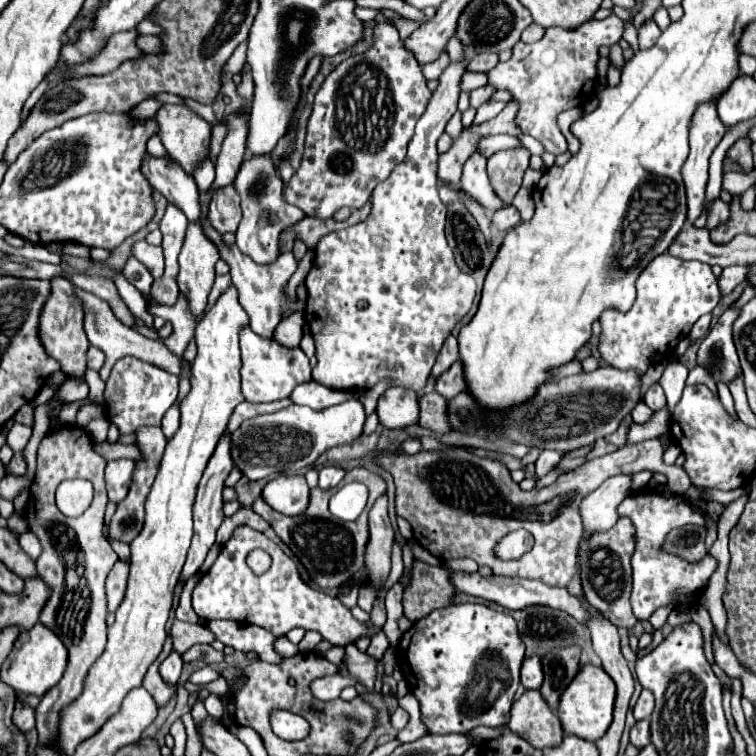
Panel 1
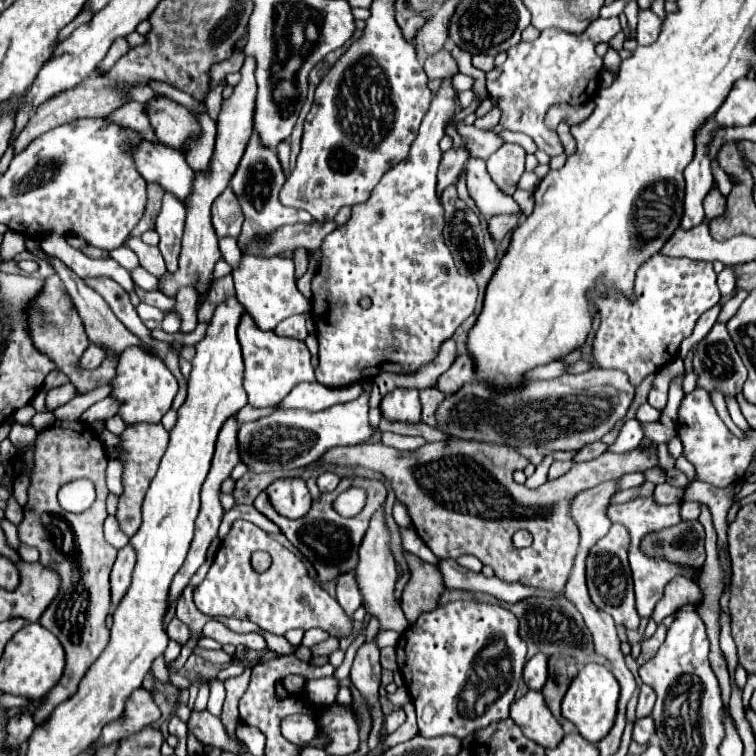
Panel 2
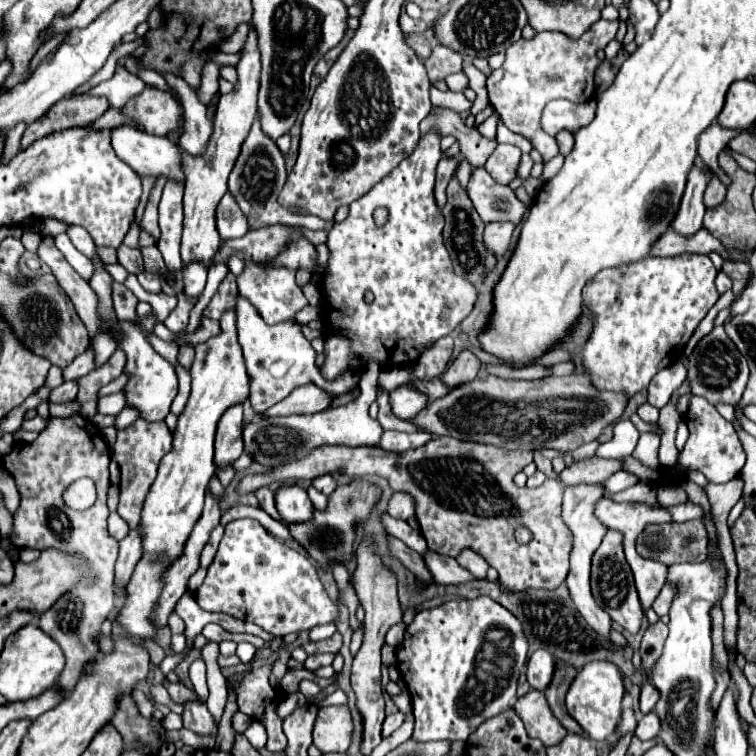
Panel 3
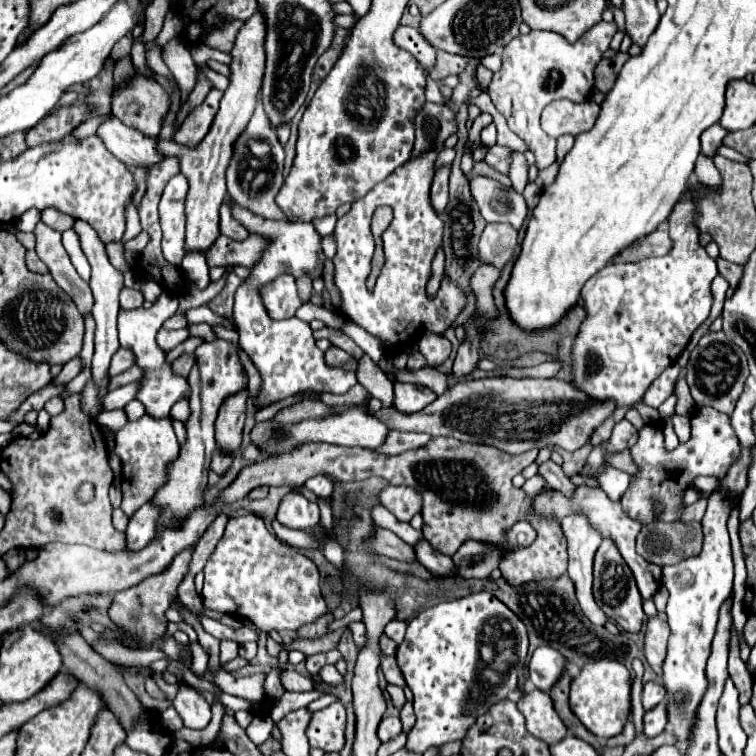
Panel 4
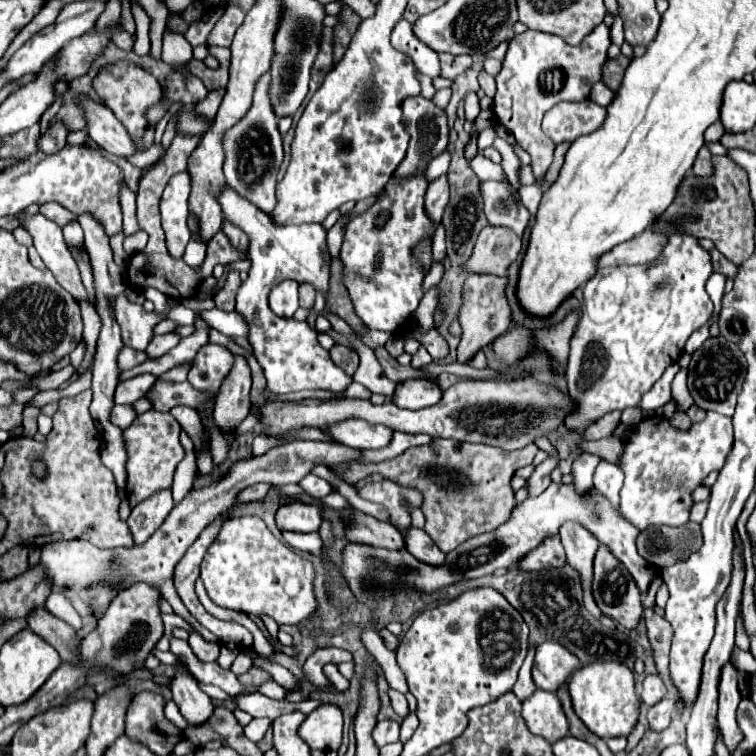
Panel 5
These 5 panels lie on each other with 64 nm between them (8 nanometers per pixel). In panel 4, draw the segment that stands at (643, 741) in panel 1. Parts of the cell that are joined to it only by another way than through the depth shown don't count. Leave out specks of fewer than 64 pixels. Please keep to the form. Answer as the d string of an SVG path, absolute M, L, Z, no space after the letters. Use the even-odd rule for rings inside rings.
M658 704L656 708L648 710L644 714L644 736L646 738L654 738L658 736L666 726L666 716L664 716L664 704Z

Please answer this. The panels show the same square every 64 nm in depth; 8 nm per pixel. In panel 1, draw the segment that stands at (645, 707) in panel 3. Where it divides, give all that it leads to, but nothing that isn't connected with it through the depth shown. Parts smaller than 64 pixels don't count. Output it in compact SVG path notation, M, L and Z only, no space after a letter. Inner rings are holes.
M642 690L636 706L634 706L634 718L636 720L648 720L654 710L654 696L648 690Z

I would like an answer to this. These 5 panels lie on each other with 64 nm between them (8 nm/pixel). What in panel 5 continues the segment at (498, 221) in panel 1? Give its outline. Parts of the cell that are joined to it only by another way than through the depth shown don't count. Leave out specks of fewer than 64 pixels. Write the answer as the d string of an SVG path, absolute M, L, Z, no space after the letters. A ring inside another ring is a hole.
M486 226L476 240L472 260L468 260L468 272L492 272L496 276L506 276L508 266L518 258L518 254L520 254L520 236L516 236L506 226Z

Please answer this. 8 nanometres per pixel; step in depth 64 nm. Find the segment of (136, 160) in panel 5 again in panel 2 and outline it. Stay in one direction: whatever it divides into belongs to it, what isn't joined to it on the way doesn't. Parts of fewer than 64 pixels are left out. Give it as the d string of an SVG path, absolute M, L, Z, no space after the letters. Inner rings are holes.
M246 58L240 74L242 80L240 84L234 88L232 96L228 100L222 102L222 110L218 116L218 134L216 134L216 146L214 146L214 156L212 156L212 164L210 164L210 172L206 174L198 174L198 178L194 180L194 190L192 196L188 198L188 206L186 206L186 228L184 228L184 238L182 238L182 252L180 252L180 268L174 274L166 274L160 282L162 282L162 290L168 296L174 296L178 288L182 286L194 286L198 292L198 298L202 298L212 284L212 270L214 264L222 258L220 248L218 248L218 236L216 232L212 232L212 218L210 218L210 206L212 202L220 196L220 192L224 192L224 188L228 186L230 178L234 176L238 162L246 150L246 144L250 140L252 134L252 116L254 116L254 100L256 100L256 78L254 78L254 70L256 70L256 62Z

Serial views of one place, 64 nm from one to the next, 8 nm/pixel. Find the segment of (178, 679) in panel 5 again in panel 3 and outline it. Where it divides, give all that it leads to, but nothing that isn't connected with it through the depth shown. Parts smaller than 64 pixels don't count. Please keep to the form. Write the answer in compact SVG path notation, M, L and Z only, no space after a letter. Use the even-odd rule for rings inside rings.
M186 702L184 708L184 728L200 734L200 736L218 736L218 722L208 712L206 704L200 702Z

